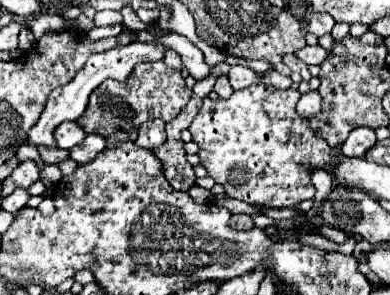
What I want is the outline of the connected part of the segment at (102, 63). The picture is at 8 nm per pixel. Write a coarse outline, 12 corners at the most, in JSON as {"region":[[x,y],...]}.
{"region":[[135,41],[91,55],[51,91],[27,139],[55,147],[53,131],[77,121],[105,79],[125,81],[137,63],[161,61],[167,47]]}

